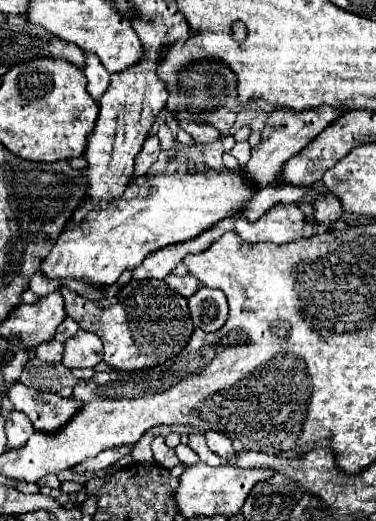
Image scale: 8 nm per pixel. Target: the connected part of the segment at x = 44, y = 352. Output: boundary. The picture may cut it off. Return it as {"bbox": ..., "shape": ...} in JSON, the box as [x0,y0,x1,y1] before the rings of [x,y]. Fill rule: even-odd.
{"bbox":[36,340,62,362],"shape":[[[50,340],[50,342],[44,342],[42,346],[38,346],[36,350],[36,356],[42,358],[42,360],[48,360],[48,362],[60,362],[62,360],[62,344],[56,340]]]}

